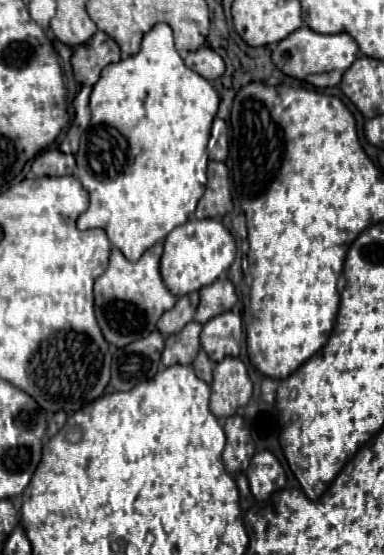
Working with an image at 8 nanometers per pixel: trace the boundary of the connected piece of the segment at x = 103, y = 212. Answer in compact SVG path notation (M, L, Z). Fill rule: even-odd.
M156 24L148 34L144 34L142 48L140 48L138 54L128 56L126 60L110 64L110 66L106 66L106 70L102 70L102 76L94 84L94 90L90 94L90 108L92 108L92 120L90 120L90 128L84 132L84 136L80 140L80 150L76 154L78 170L74 172L74 176L82 182L82 186L90 194L90 208L78 218L78 230L90 230L90 228L106 230L106 236L112 242L112 246L122 250L122 254L130 262L136 262L150 246L164 240L170 230L184 224L190 218L190 214L194 214L196 204L204 194L204 188L206 188L206 162L204 162L206 160L206 144L208 144L208 138L210 138L212 120L214 120L216 110L218 110L218 94L206 78L202 78L200 74L196 74L194 70L190 70L182 62L180 54L174 48L170 26L168 24Z

